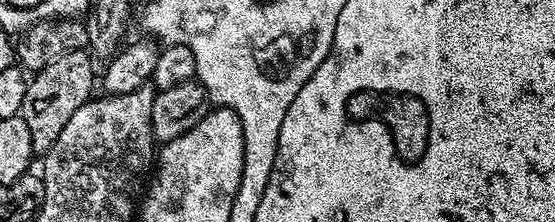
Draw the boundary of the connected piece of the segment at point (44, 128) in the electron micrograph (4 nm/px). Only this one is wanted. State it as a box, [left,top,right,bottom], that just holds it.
[20,50,95,157]

